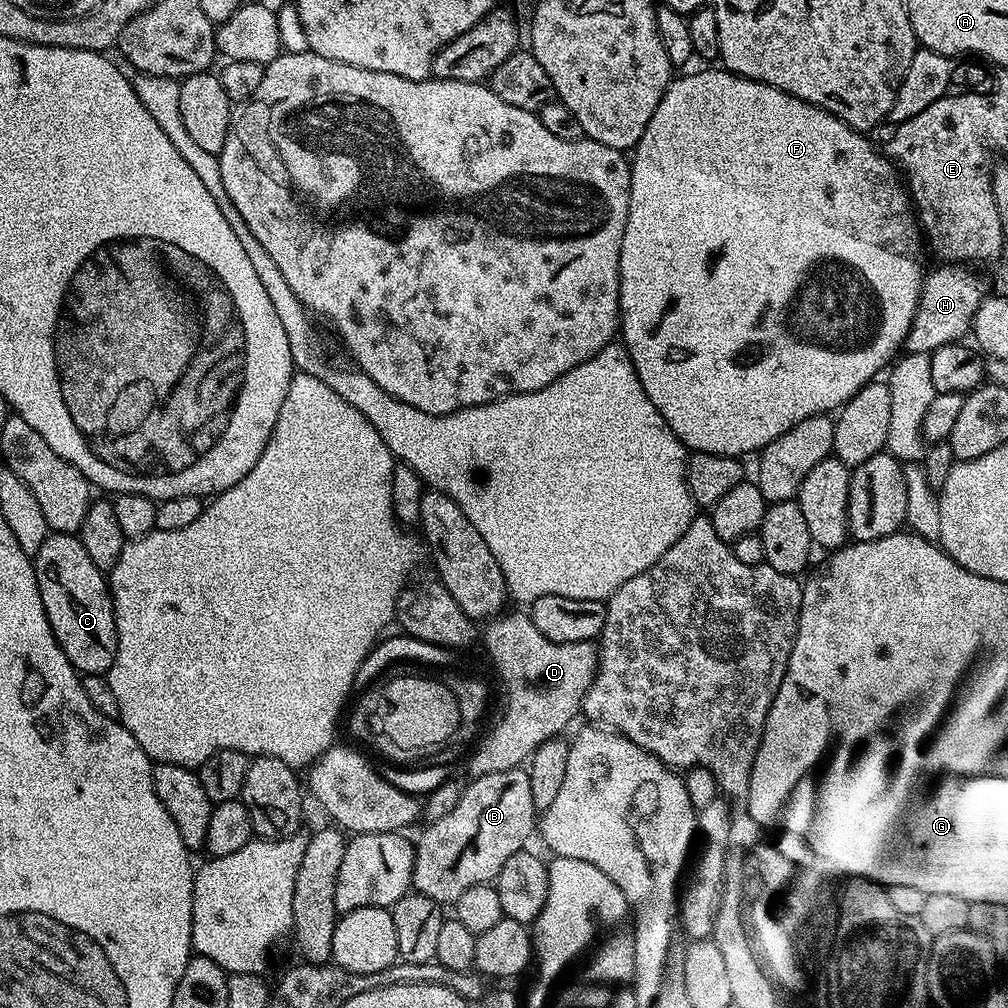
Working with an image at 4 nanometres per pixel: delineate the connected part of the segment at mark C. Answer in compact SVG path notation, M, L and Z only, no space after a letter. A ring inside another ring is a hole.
M67 532L48 535L46 542L42 542L36 551L34 563L42 606L62 654L66 654L81 674L98 676L108 673L116 657L116 619L105 573L94 566L79 535Z

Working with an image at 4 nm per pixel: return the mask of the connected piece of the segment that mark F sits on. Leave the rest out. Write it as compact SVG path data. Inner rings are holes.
M716 66L705 67L708 68L705 72L692 72L689 76L677 75L673 79L672 83L668 85L668 89L662 94L642 138L636 143L635 149L631 153L632 173L628 187L628 217L620 247L619 331L622 333L622 343L628 349L634 370L642 382L642 390L646 390L650 402L654 402L658 414L662 414L662 418L666 418L670 430L674 430L674 434L683 442L685 449L692 452L744 458L747 452L759 453L760 449L765 448L771 440L786 434L786 430L790 430L795 424L802 422L802 418L823 416L839 409L851 396L858 394L858 390L862 390L862 386L873 383L879 377L876 375L884 367L885 371L897 359L898 353L904 348L904 339L908 336L912 318L916 313L920 287L924 284L925 273L920 272L920 260L916 257L920 252L920 242L922 244L922 232L918 227L917 217L910 211L910 197L897 169L882 151L874 147L874 144L874 149L872 149L872 144L868 141L869 137L865 133L856 131L855 128L842 122L834 114L830 114L802 98L794 98L769 84L763 84L757 80L747 80L744 76L735 76L733 72L712 67Z

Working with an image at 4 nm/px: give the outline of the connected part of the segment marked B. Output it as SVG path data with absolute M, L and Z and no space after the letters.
M523 767L511 768L510 770L498 770L494 774L486 774L485 776L477 776L471 781L472 785L465 787L461 791L458 802L454 806L454 810L450 810L450 814L446 814L442 818L431 821L427 825L428 829L420 836L420 841L415 841L416 861L414 862L414 870L412 871L412 888L417 892L421 892L426 898L435 900L441 906L451 905L464 894L466 890L470 890L470 886L478 886L495 881L497 874L502 870L502 866L506 862L506 858L510 858L510 854L521 851L525 847L524 844L528 840L528 835L533 835L534 825L538 820L538 809L534 806L534 798L530 795L530 778L527 771Z

